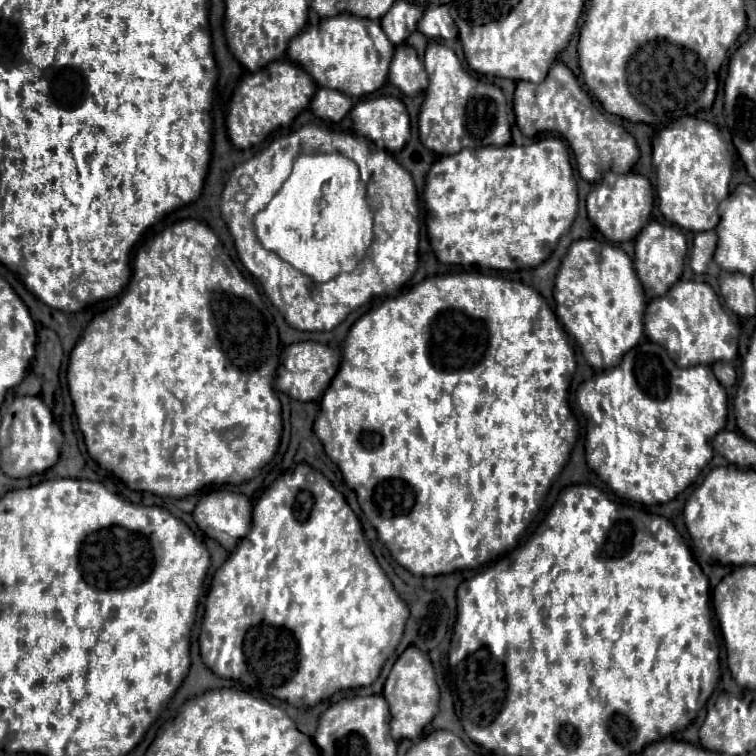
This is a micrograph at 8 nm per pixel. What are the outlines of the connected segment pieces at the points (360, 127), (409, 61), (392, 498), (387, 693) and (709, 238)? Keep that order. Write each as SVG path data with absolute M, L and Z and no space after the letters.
M391 95L361 99L351 109L355 133L371 139L379 149L399 151L409 139L409 115L401 99Z
M403 43L395 49L395 55L389 67L389 81L405 95L411 95L411 97L427 89L425 67L411 45Z
M481 273L435 275L425 279L421 285L417 283L404 290L397 297L381 300L369 313L365 313L347 333L340 366L339 373L320 400L313 431L321 439L327 457L339 465L345 483L357 493L359 507L375 527L379 539L391 551L391 557L413 575L433 577L455 573L459 569L477 569L489 565L497 555L511 551L537 515L543 495L567 463L577 439L577 421L567 403L569 381L575 373L575 355L569 347L567 334L545 299L522 282L499 276Z
M407 647L395 661L385 681L383 697L387 699L389 711L391 711L391 721L389 721L391 737L395 741L417 739L425 729L425 725L435 717L437 703L439 703L439 689L435 683L435 671L429 655L421 653L417 647Z
M703 231L703 233L695 235L689 265L697 275L703 275L707 271L707 265L713 261L715 247L717 247L715 231Z

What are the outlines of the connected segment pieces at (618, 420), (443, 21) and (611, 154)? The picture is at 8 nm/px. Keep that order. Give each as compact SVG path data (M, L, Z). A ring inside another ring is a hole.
M643 341L625 353L623 361L613 371L603 371L589 379L589 387L577 393L577 405L585 417L585 457L587 465L623 499L659 505L675 499L685 491L703 467L713 457L711 441L725 427L727 420L727 393L713 377L711 367L695 365L687 369L675 369L665 349Z
M435 5L425 9L417 29L429 39L457 39L457 25L449 15L447 5Z
M553 63L543 83L518 81L513 98L516 123L525 137L537 138L541 132L559 133L567 139L575 153L579 175L585 181L597 183L601 175L611 169L615 173L629 173L639 159L637 143L621 125L611 123L595 105L587 91L581 89L577 77L563 63Z

